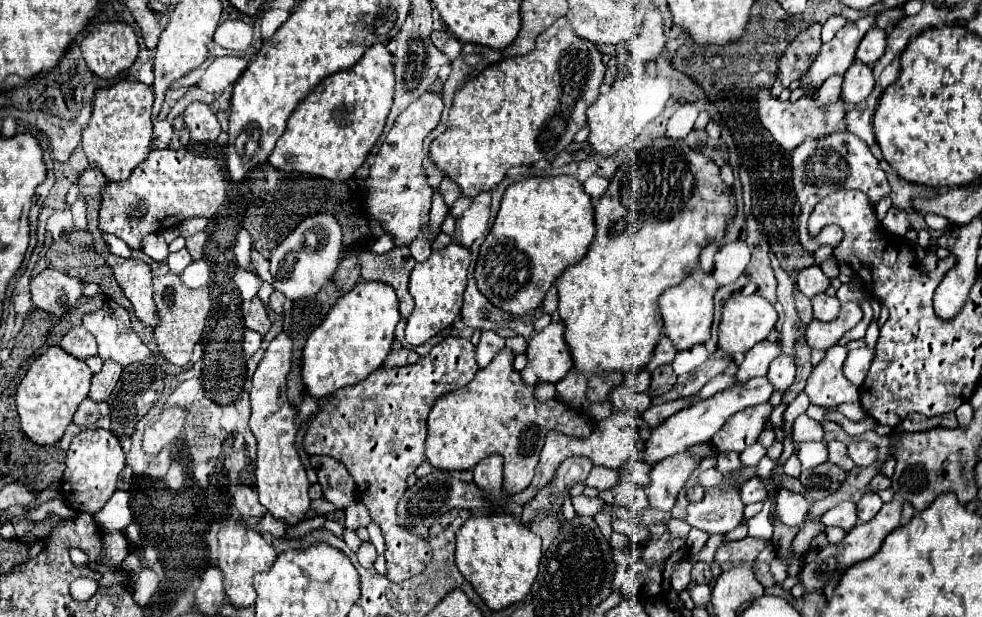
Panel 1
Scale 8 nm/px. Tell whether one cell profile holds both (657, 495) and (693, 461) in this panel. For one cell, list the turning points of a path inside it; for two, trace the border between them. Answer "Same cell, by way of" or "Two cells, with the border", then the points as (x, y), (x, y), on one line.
Same cell, by way of (657, 490)

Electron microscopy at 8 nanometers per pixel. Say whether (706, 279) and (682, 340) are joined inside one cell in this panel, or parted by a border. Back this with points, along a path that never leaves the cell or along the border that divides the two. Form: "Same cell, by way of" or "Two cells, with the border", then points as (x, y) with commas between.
Same cell, by way of (702, 295), (687, 315), (686, 341)

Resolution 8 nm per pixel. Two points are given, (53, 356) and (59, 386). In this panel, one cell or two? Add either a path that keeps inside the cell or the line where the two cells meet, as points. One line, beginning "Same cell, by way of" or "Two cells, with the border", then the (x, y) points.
Same cell, by way of (55, 379)

